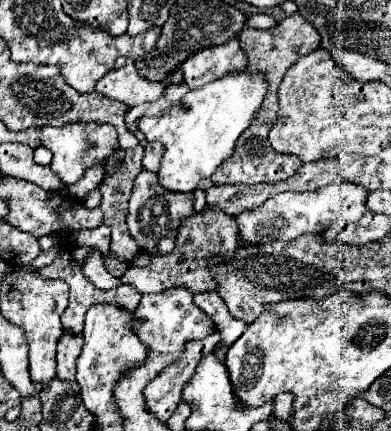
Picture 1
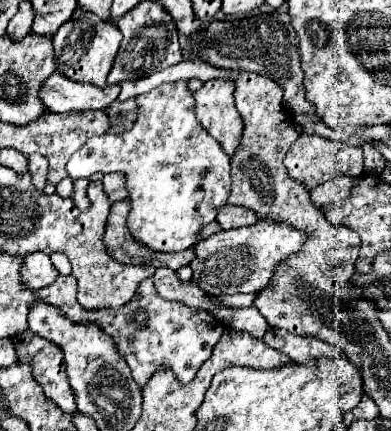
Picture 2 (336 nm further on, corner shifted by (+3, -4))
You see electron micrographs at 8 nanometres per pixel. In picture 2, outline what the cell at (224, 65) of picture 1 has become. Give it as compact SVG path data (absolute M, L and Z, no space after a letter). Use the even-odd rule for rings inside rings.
M208 80L194 92L200 126L214 136L228 156L234 156L242 138L242 116L234 104L234 82Z

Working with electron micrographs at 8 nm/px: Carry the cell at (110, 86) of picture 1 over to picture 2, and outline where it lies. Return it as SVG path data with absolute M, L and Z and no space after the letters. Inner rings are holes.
M54 72L42 82L40 102L50 112L84 112L84 110L104 110L108 108L120 92L120 86L90 86L84 82L68 80Z

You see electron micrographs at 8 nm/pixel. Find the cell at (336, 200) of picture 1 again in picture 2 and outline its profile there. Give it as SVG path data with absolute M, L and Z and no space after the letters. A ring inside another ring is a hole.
M256 222L254 226L222 230L194 246L196 258L192 260L192 282L198 284L206 294L248 294L260 292L268 286L268 280L274 272L274 266L280 260L288 258L292 252L298 252L306 242L306 234L298 232L286 224Z

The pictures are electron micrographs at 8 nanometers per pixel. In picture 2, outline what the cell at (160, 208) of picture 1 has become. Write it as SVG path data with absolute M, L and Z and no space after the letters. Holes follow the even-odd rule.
M128 200L116 202L110 208L110 216L108 216L108 224L106 224L104 246L106 246L106 252L116 262L120 262L120 264L148 264L154 268L164 266L164 268L178 270L194 260L192 248L184 250L184 252L176 252L176 254L164 254L164 252L154 252L152 248L144 248L142 244L138 244L126 228L128 212L130 212Z

